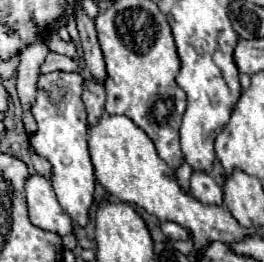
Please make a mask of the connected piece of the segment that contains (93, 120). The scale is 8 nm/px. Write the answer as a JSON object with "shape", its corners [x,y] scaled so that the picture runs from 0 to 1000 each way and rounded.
{"shape":[[[326,302],[326,332],[318,332],[318,355],[311,355],[311,378],[318,378],[326,424],[333,424],[333,477],[348,485],[348,477],[371,469],[371,454],[394,431],[402,347],[394,347],[394,332],[371,309]]]}

